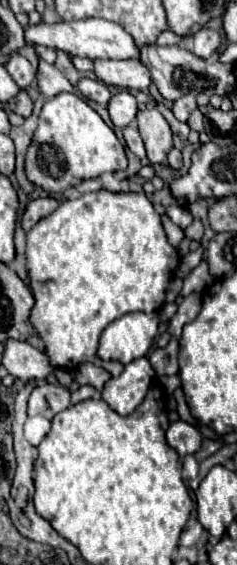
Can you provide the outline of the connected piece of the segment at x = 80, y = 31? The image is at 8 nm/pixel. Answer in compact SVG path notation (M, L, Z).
M85 19L85 21L61 21L55 25L29 25L25 29L27 45L39 43L51 49L61 49L69 55L89 57L89 59L141 59L141 49L135 45L133 37L113 21L105 19Z

